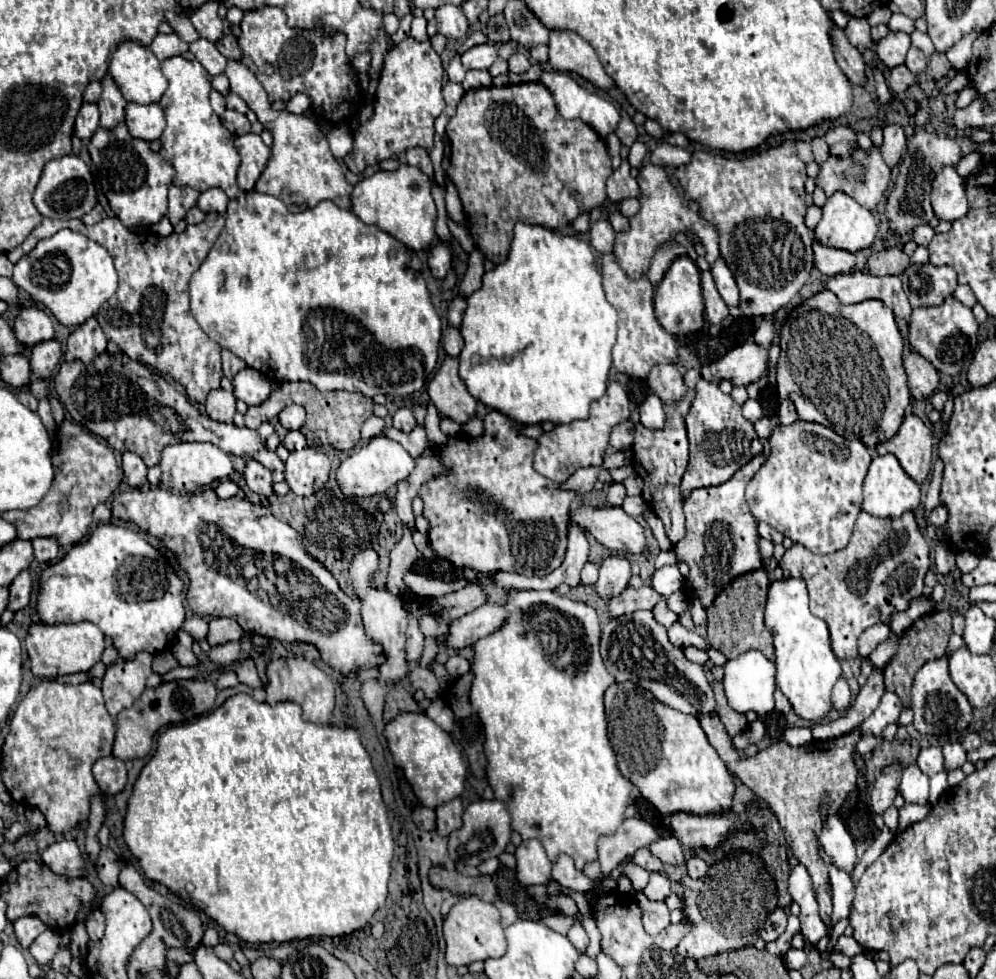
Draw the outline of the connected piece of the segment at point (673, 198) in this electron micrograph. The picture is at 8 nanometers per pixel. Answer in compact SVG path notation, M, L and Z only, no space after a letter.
M644 166L638 176L640 184L640 212L630 218L630 226L624 232L616 232L614 238L614 256L616 262L622 266L622 270L630 278L642 278L654 254L666 244L666 242L676 242L676 234L692 234L698 242L704 244L706 248L705 258L714 264L718 258L718 230L712 222L704 220L698 212L692 212L686 204L680 190L672 184L668 172L662 166Z

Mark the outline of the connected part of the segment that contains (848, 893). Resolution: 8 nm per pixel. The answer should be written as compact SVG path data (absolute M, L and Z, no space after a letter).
M822 848L818 852L826 864L828 880L832 886L832 906L834 906L832 916L834 918L848 918L852 904L854 904L854 882L850 878L850 872L834 866L834 860Z

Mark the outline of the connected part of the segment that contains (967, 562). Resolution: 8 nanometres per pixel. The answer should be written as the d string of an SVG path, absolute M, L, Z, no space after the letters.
M958 552L956 554L956 568L962 572L962 574L970 574L970 570L974 570L980 562L980 556L974 554L974 552Z

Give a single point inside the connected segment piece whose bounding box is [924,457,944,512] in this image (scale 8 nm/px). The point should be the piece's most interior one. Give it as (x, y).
(931, 501)

